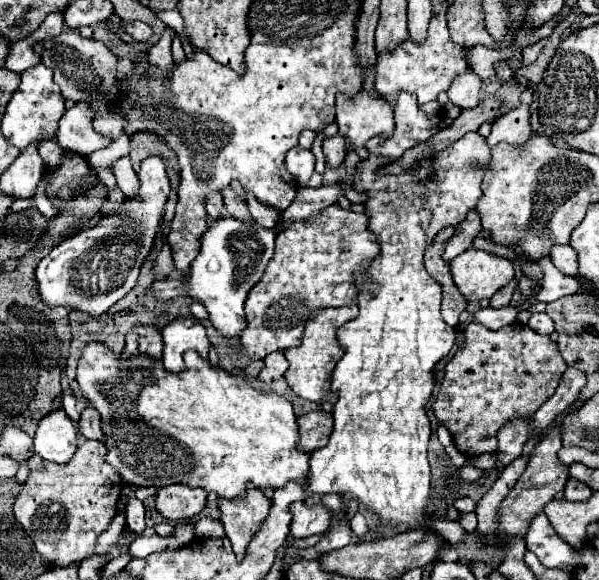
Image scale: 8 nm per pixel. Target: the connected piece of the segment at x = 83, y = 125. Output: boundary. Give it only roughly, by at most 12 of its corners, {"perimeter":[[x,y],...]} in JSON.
{"perimeter":[[90,101],[62,115],[56,139],[66,151],[90,155],[110,145],[94,131]]}

